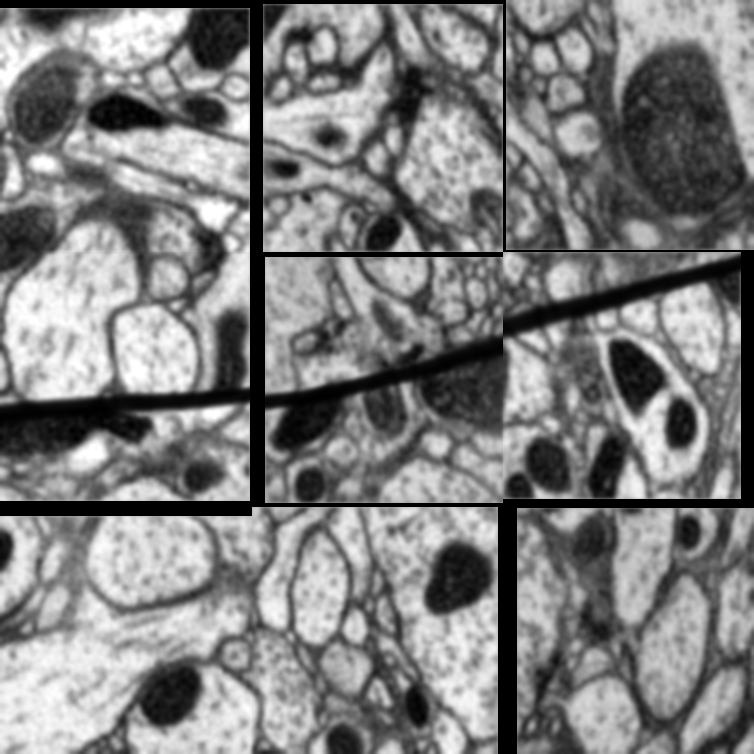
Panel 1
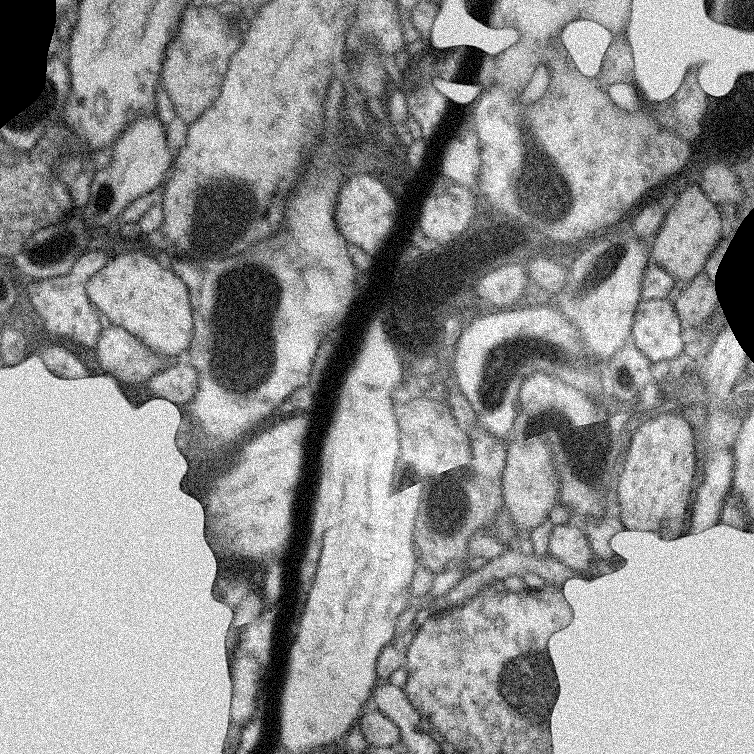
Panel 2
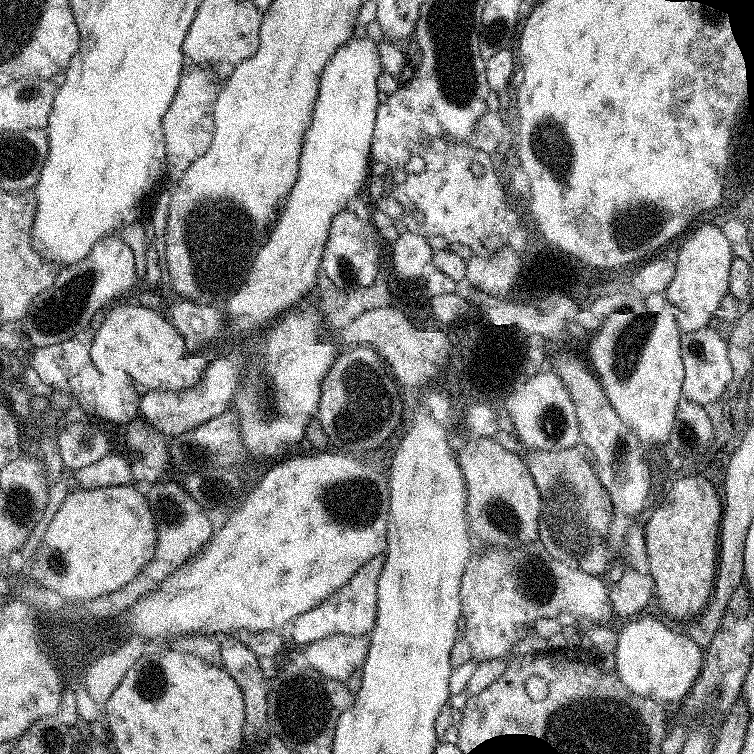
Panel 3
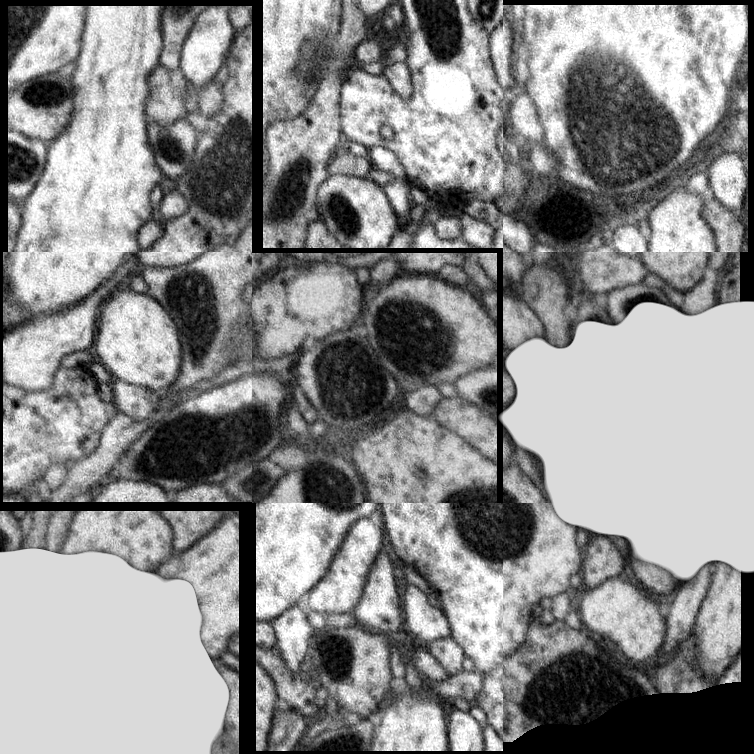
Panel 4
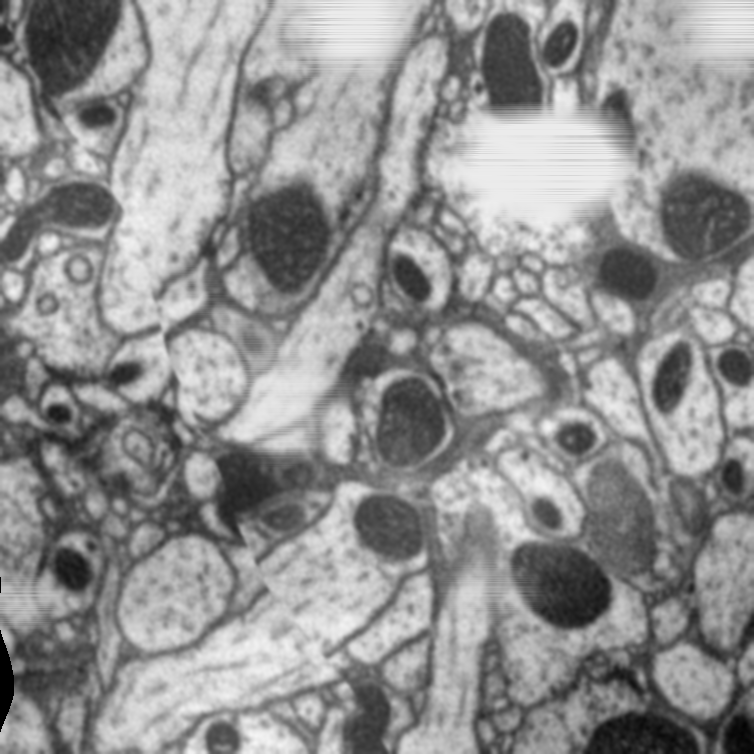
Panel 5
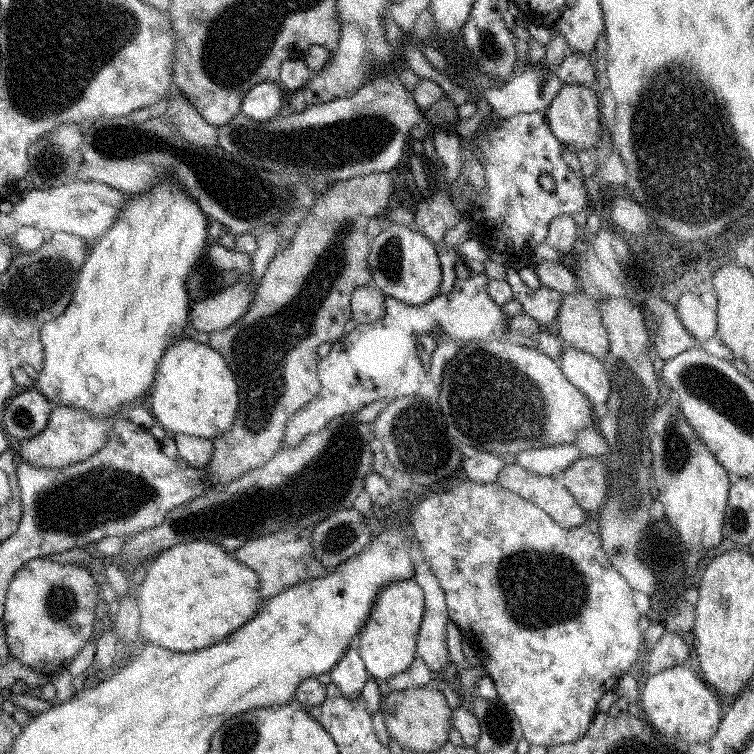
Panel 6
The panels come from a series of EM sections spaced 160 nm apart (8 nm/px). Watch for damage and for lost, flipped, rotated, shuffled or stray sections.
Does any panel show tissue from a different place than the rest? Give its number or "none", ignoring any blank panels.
none

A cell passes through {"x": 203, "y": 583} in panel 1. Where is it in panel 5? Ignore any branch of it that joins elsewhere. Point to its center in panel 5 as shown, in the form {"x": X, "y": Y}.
{"x": 168, "y": 601}

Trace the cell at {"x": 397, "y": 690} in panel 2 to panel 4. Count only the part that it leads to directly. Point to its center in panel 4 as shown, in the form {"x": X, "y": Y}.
{"x": 466, "y": 733}

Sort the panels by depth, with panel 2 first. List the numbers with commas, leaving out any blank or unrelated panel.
2, 3, 5, 4, 6, 1

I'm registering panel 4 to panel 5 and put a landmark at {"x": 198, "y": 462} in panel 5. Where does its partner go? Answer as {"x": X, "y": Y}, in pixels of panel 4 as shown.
{"x": 131, "y": 407}

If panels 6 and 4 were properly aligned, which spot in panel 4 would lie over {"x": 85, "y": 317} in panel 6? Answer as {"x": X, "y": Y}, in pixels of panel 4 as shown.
{"x": 24, "y": 262}

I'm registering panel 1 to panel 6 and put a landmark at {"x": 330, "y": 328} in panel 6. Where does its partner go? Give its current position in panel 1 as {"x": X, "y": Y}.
{"x": 310, "y": 318}

